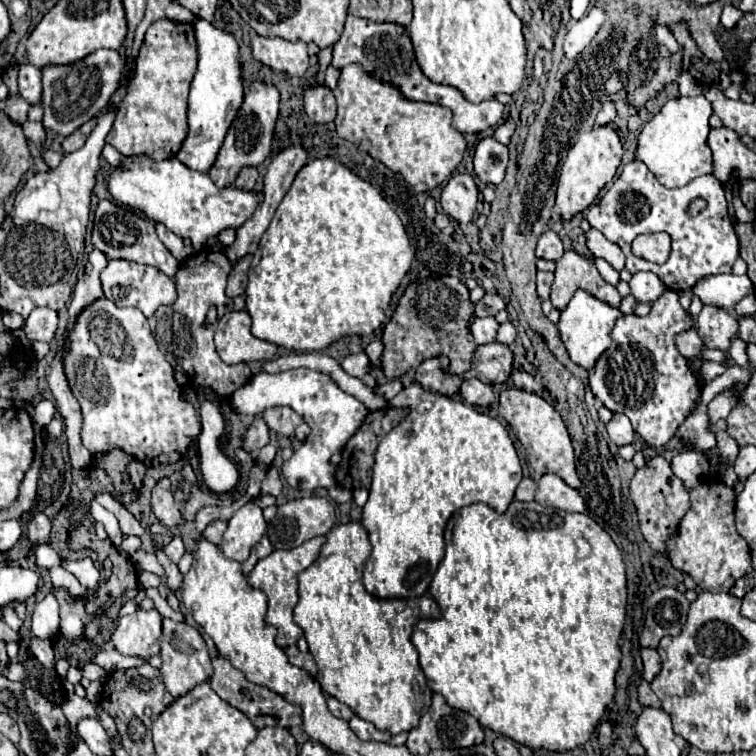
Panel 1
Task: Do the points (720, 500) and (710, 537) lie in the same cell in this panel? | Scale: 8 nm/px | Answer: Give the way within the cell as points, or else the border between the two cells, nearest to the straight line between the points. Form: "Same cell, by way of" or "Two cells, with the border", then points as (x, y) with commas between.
Same cell, by way of (715, 519)

